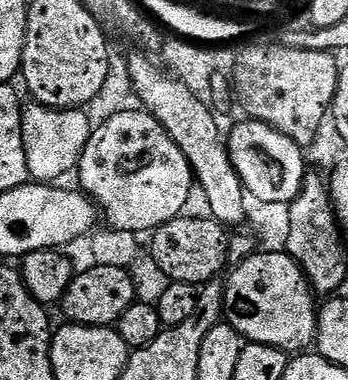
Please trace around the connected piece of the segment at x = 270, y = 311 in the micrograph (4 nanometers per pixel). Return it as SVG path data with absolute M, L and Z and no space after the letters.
M256 251L244 261L238 262L232 269L235 270L231 274L230 272L226 274L223 286L223 317L226 324L232 325L243 336L244 342L253 345L268 345L284 351L303 351L314 342L317 297L311 288L310 281L303 273L303 268L290 252Z

